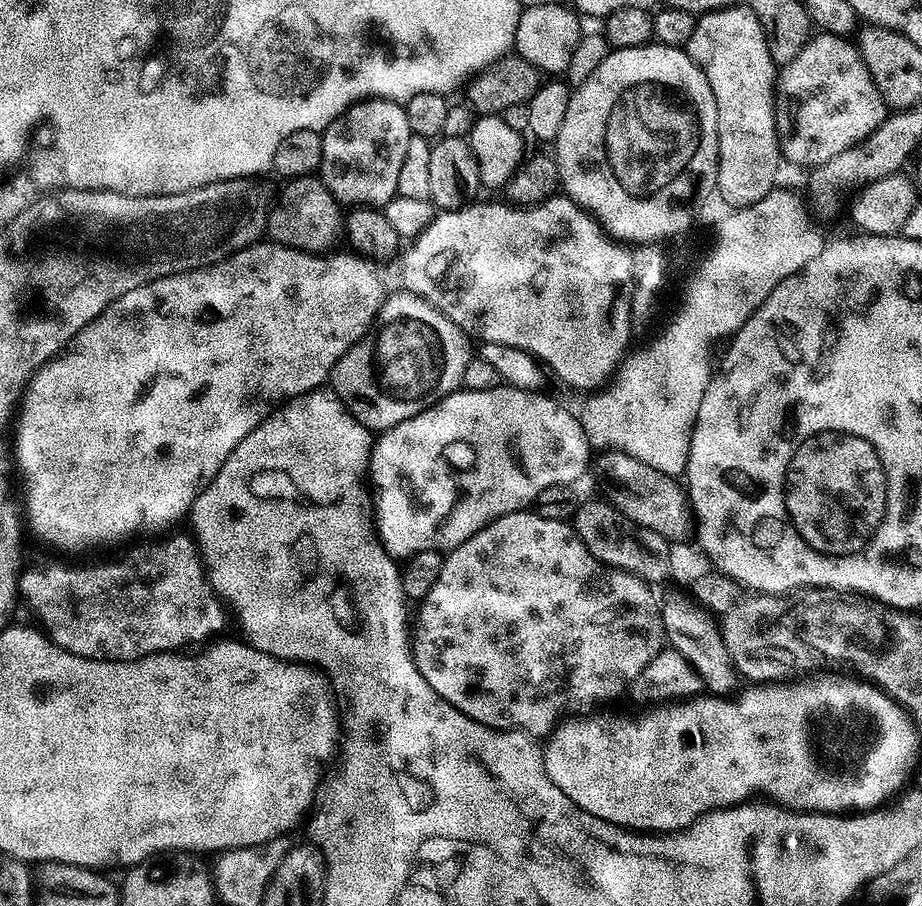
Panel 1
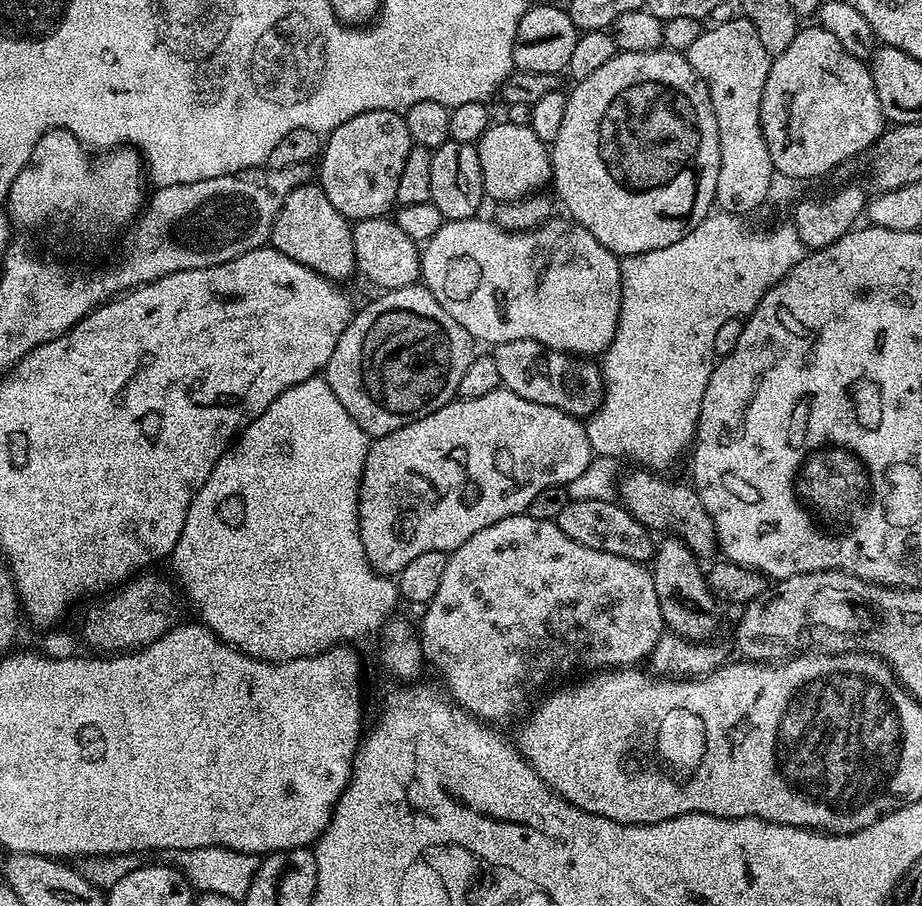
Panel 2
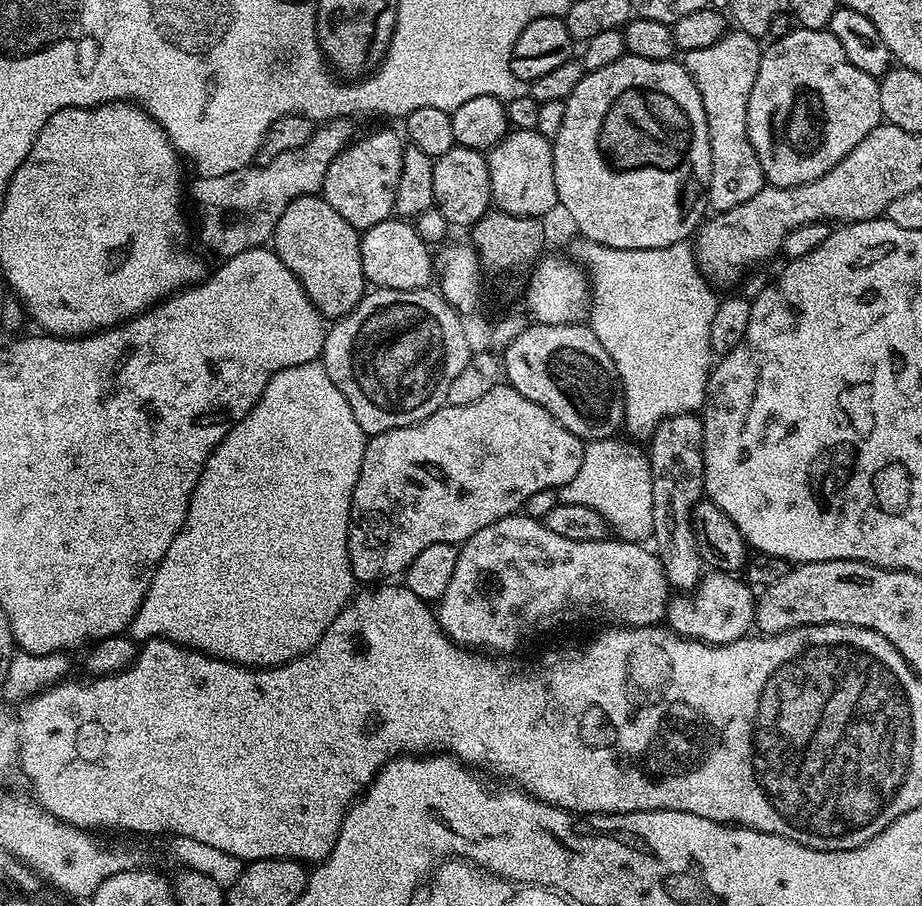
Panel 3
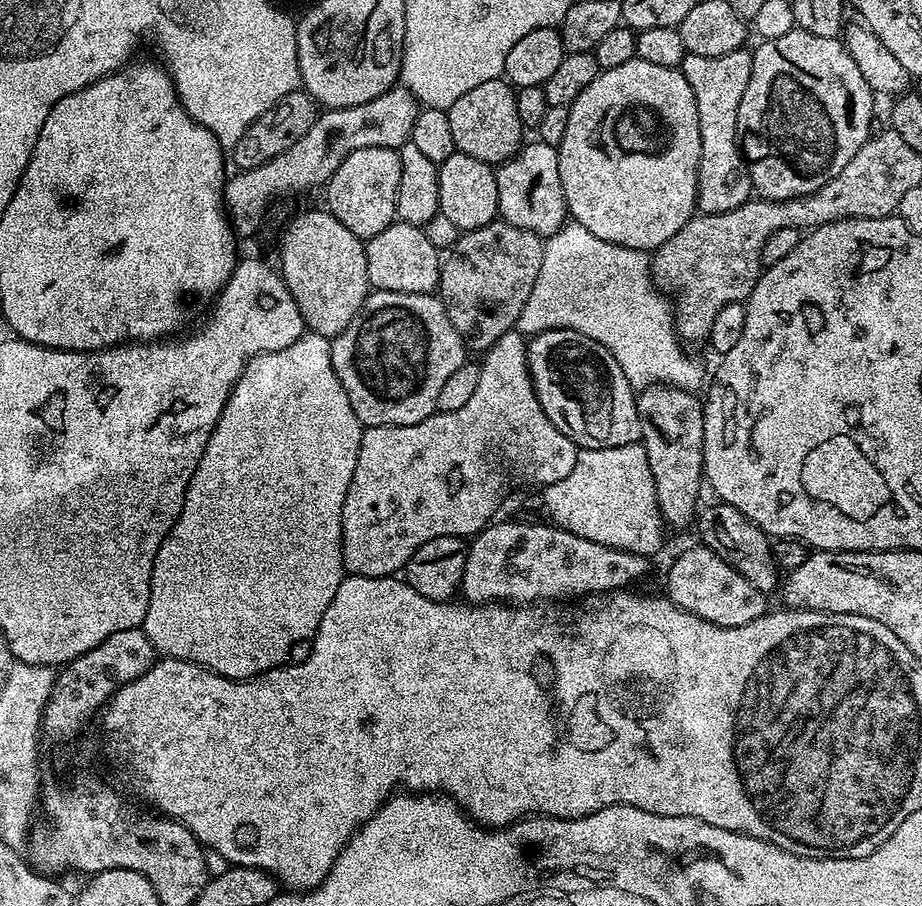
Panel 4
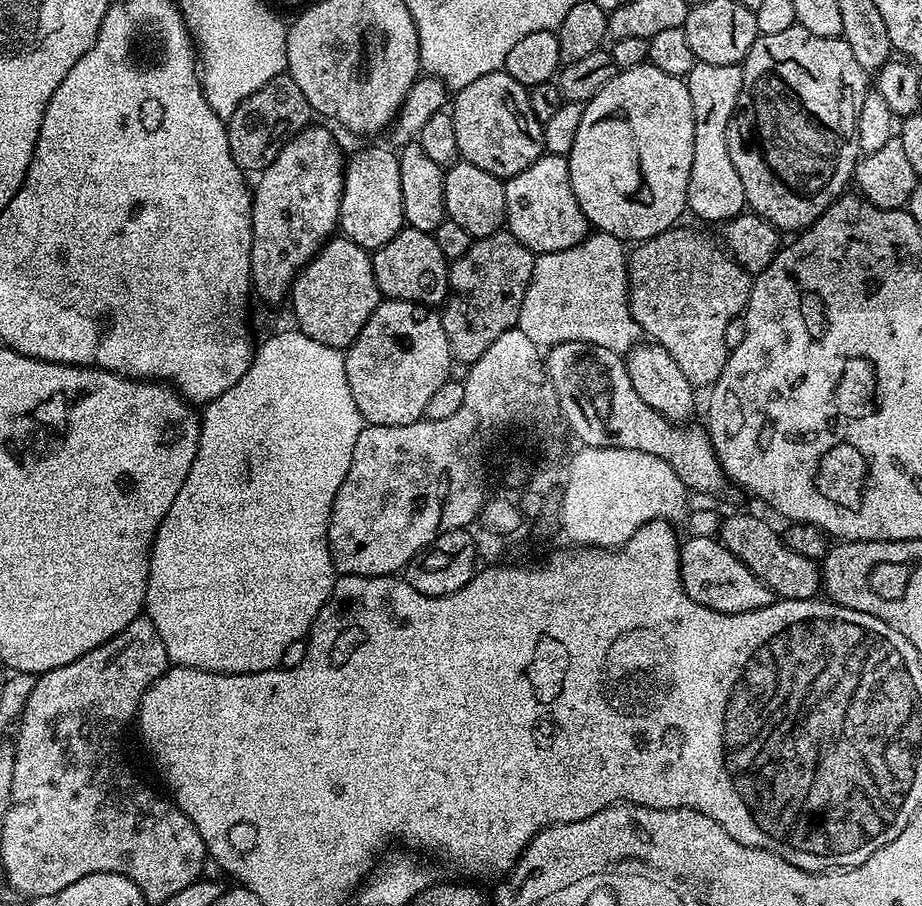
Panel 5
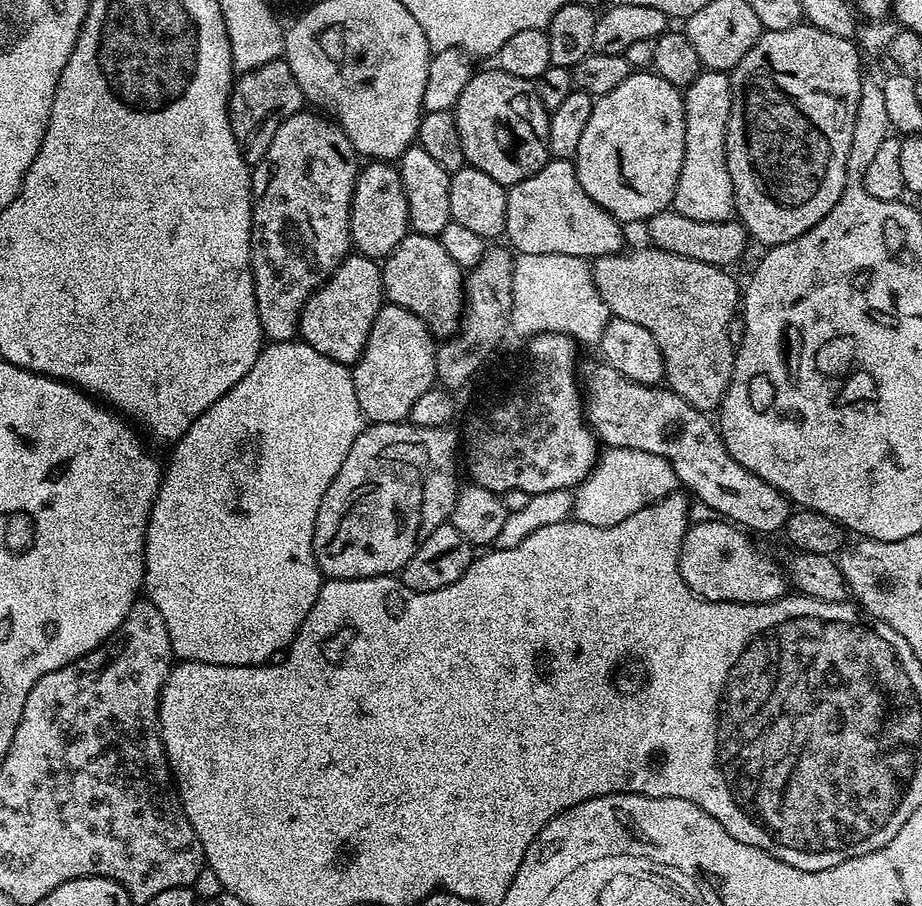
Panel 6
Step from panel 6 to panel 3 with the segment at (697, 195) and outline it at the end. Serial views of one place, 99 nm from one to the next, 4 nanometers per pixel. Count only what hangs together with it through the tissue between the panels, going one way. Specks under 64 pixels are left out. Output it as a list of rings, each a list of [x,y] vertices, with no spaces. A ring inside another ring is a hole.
[[[739,30],[725,32],[714,46],[706,46],[703,50],[690,50],[683,53],[682,63],[685,70],[694,78],[698,86],[698,94],[702,94],[702,106],[706,110],[706,126],[710,126],[710,182],[708,183],[707,207],[713,213],[734,210],[734,206],[742,206],[758,190],[766,186],[764,171],[758,162],[758,154],[754,154],[754,146],[750,146],[748,127],[746,126],[746,110],[750,106],[750,90],[754,90],[754,78],[758,78],[758,66],[762,44],[757,37]]]

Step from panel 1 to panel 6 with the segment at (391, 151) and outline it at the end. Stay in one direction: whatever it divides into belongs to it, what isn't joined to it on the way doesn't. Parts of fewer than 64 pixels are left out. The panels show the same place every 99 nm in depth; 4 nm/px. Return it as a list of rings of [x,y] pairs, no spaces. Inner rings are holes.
[[[372,160],[359,169],[356,173],[356,185],[352,195],[352,209],[350,210],[350,234],[352,235],[352,248],[359,255],[368,256],[377,262],[383,261],[402,242],[404,236],[409,235],[408,207],[406,194],[402,186],[400,169],[395,163],[382,160]]]

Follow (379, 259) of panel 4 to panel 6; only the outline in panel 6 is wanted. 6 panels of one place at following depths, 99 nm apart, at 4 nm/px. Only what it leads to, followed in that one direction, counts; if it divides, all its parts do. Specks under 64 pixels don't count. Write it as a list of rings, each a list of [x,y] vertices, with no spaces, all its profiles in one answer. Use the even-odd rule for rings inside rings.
[[[417,232],[404,236],[402,242],[383,261],[384,294],[391,303],[418,314],[436,338],[455,336],[464,318],[465,273],[442,250],[442,242],[434,236]]]

